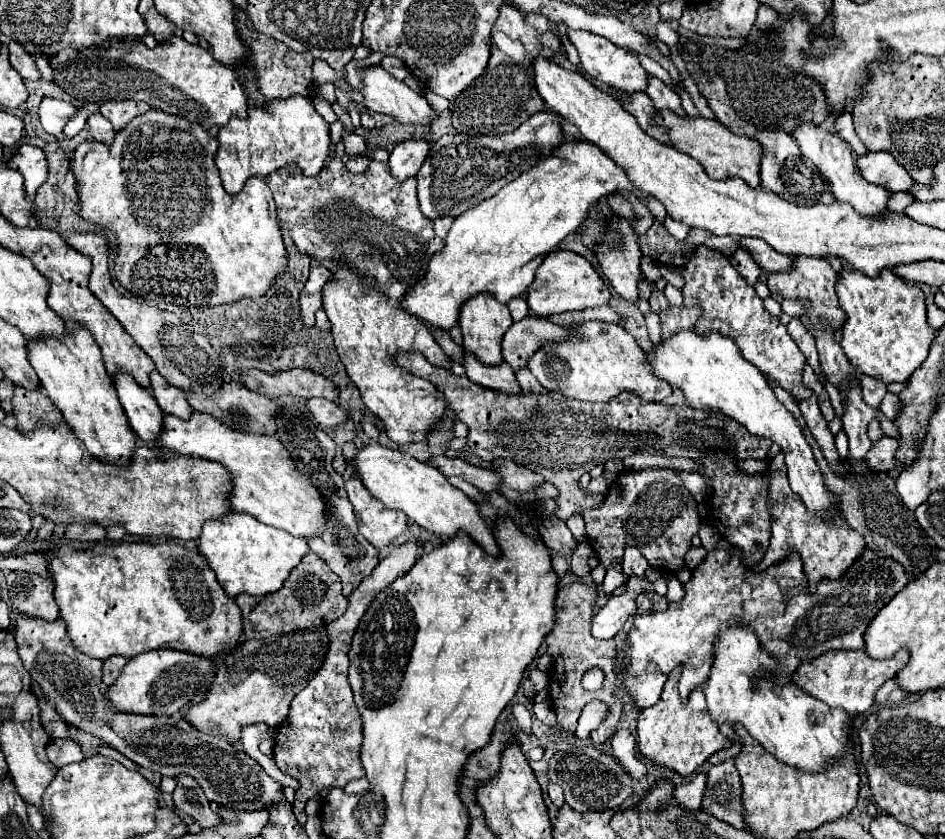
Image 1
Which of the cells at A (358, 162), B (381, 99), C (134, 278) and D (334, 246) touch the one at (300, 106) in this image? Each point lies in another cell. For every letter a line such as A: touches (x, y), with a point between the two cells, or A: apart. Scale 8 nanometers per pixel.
A: apart
B: apart
C: touches (220, 177)
D: touches (299, 169)

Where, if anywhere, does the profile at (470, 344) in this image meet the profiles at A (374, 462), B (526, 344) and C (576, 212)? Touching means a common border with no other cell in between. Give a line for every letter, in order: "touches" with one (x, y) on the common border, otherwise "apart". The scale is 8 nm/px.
A: apart
B: touches (502, 341)
C: touches (475, 296)

